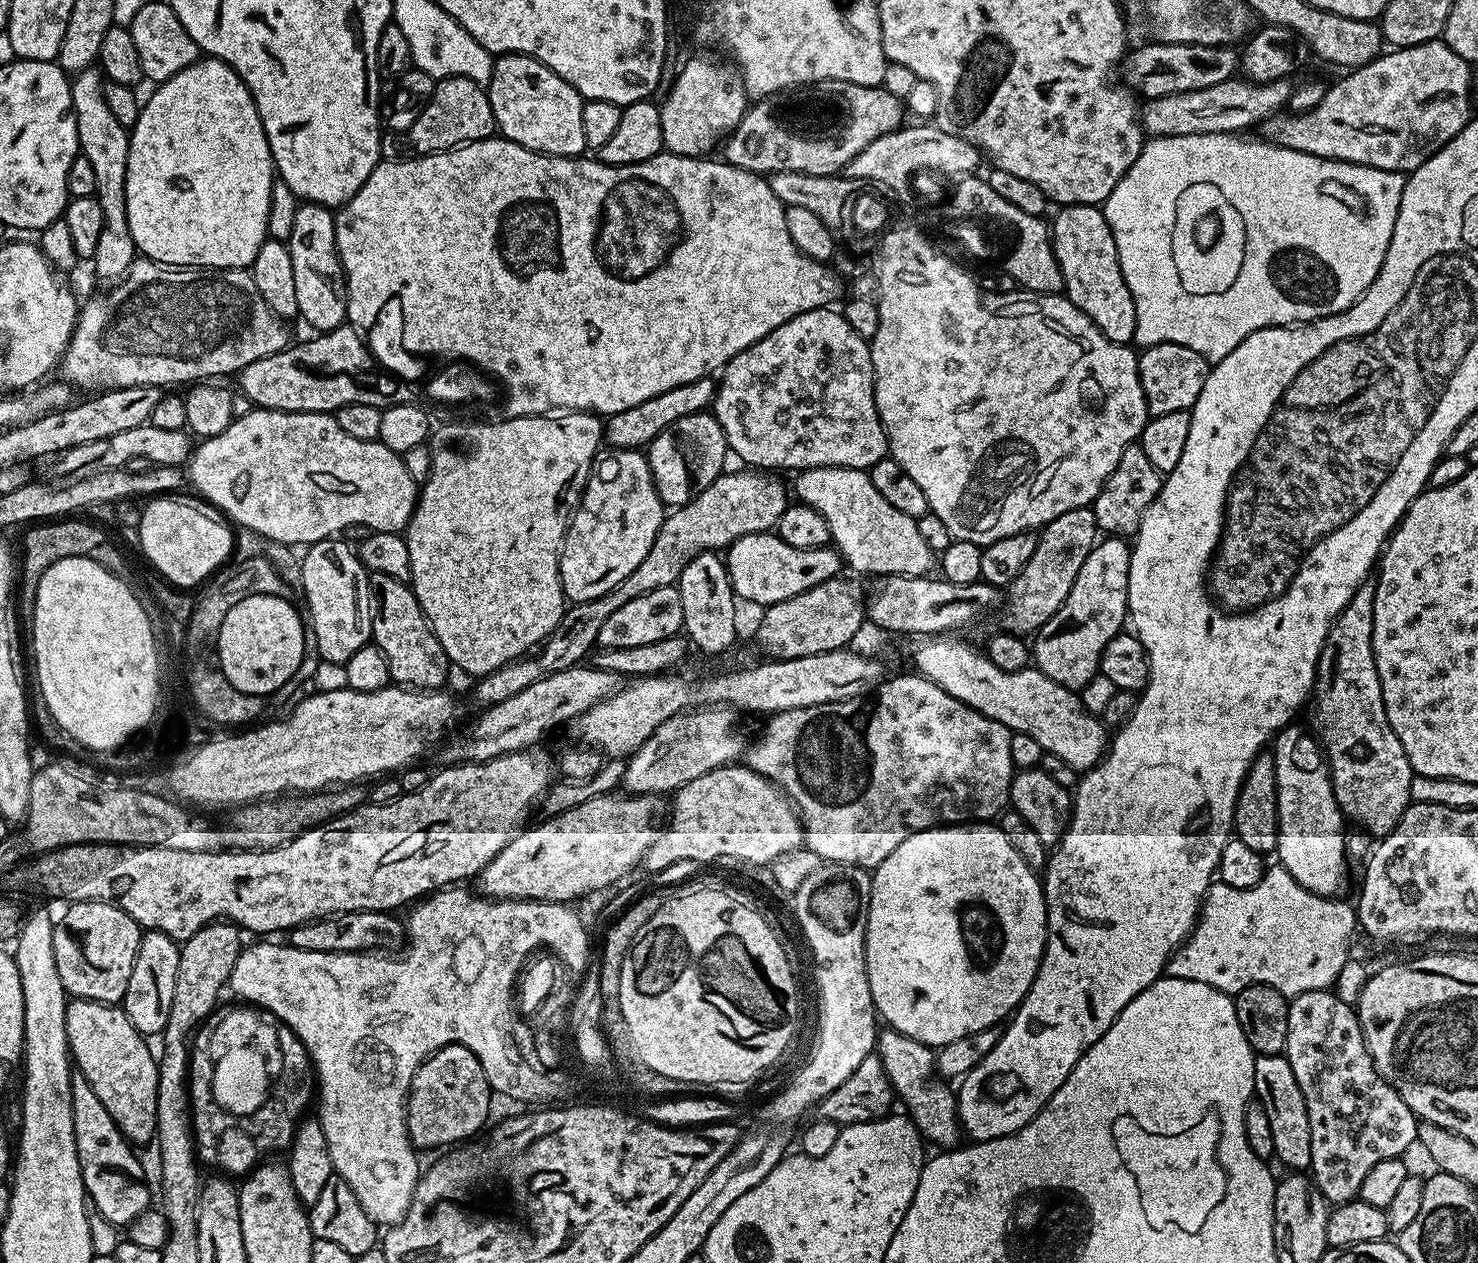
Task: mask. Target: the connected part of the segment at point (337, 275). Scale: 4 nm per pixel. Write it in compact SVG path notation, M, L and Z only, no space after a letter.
M301 203L294 214L294 230L287 240L290 263L294 266L294 290L298 297L298 316L317 333L332 332L345 323L348 315L348 289L344 282L344 267L336 249L336 218L333 209L321 204Z

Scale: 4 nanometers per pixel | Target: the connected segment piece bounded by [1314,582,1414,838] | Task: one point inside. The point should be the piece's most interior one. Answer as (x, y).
(1372, 778)

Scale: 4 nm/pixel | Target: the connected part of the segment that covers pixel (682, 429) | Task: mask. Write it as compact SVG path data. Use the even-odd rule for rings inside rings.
M711 411L678 418L674 426L662 430L658 438L647 445L646 455L652 471L652 481L660 501L665 506L689 504L698 492L706 490L725 471L724 459L729 459L730 449L726 434Z

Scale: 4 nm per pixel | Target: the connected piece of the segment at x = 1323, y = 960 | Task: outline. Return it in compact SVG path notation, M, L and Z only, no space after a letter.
M1279 866L1269 867L1265 871L1262 882L1258 882L1258 886L1247 888L1246 890L1238 890L1231 888L1219 882L1213 882L1208 887L1207 894L1204 895L1204 903L1200 905L1200 919L1197 920L1195 928L1188 936L1188 939L1180 945L1180 949L1175 952L1168 960L1166 969L1167 975L1174 978L1186 978L1190 982L1206 982L1206 986L1214 986L1214 990L1222 990L1229 994L1235 994L1246 990L1246 986L1254 986L1255 984L1268 984L1274 990L1278 990L1283 996L1289 998L1302 994L1303 992L1313 992L1314 990L1328 990L1335 985L1338 974L1342 974L1342 966L1346 966L1346 962L1350 959L1348 952L1352 948L1352 935L1358 932L1358 917L1356 909L1350 903L1347 904L1344 898L1329 898L1319 896L1310 890L1306 890L1296 881L1294 874L1290 874L1290 870Z

